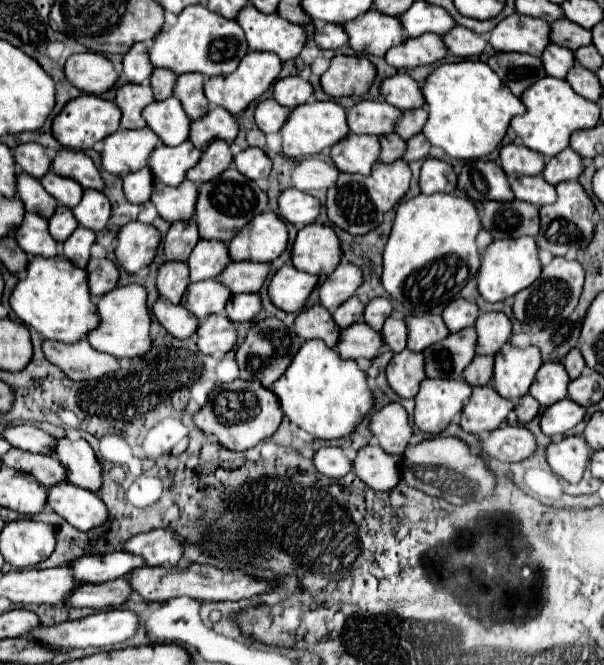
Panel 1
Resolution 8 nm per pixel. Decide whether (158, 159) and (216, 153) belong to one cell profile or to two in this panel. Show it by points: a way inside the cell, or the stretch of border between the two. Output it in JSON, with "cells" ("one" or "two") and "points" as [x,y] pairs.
{"cells":"two","points":[[186,179],[185,176],[187,170],[189,170],[189,168],[194,168],[195,164],[199,163],[199,160],[202,156],[202,151]]}

